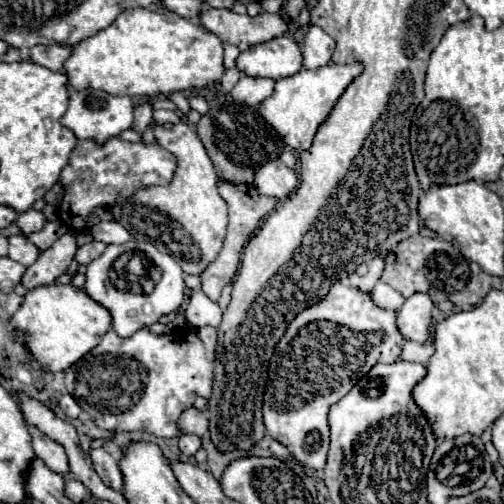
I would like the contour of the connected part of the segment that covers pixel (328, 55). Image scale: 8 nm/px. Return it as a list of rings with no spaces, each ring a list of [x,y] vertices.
[[[310,26],[302,48],[304,68],[316,70],[330,64],[334,48],[336,48],[336,42],[324,30],[320,30],[320,26]]]

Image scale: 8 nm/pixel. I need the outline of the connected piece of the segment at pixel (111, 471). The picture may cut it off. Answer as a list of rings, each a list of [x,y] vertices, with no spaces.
[[[104,448],[90,450],[90,458],[92,458],[92,464],[94,464],[94,470],[100,474],[100,478],[104,480],[106,486],[110,486],[114,490],[122,490],[124,488],[120,466]]]

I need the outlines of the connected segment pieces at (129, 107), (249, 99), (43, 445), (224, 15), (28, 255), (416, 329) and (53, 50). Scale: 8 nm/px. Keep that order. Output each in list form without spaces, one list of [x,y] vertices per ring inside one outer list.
[[[70,90],[70,102],[68,110],[62,116],[62,124],[70,128],[76,138],[94,138],[96,142],[104,142],[106,138],[118,136],[124,130],[128,130],[134,122],[134,100],[130,96],[110,96],[104,92],[94,92],[94,90]]]
[[[242,76],[230,94],[236,102],[244,102],[248,106],[258,106],[260,102],[264,102],[264,98],[272,96],[274,84],[276,84],[276,80],[272,80],[272,78]]]
[[[28,426],[28,432],[32,436],[32,448],[34,448],[34,454],[46,462],[48,468],[52,468],[54,472],[58,474],[64,474],[68,472],[68,456],[64,452],[64,448],[60,444],[56,444],[54,440],[50,440],[44,432],[40,432],[38,428],[34,426]]]
[[[206,8],[200,14],[200,26],[216,34],[222,42],[230,42],[240,50],[268,42],[286,34],[288,20],[282,14],[262,12],[258,16],[236,14],[232,10],[214,10]]]
[[[16,234],[16,236],[8,236],[8,242],[10,242],[10,252],[8,256],[24,266],[30,266],[36,258],[38,258],[38,248],[22,234]]]
[[[414,294],[410,296],[404,306],[398,310],[398,330],[414,342],[428,342],[432,332],[430,332],[430,324],[432,324],[432,308],[434,302],[428,294]]]
[[[34,46],[30,52],[30,60],[38,62],[40,66],[46,66],[48,70],[62,72],[64,70],[64,58],[72,54],[70,46]]]

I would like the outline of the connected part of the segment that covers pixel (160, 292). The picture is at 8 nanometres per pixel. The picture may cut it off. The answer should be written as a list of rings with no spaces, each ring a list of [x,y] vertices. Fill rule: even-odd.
[[[130,240],[126,244],[112,244],[106,248],[106,252],[92,260],[88,264],[88,272],[86,272],[86,286],[84,290],[96,300],[100,302],[102,306],[106,306],[112,314],[112,328],[118,336],[132,336],[134,332],[138,332],[140,328],[146,328],[146,326],[152,326],[158,322],[160,316],[164,314],[170,314],[170,312],[176,312],[184,300],[184,272],[180,268],[180,264],[170,256],[170,254],[164,254],[164,252],[158,252],[154,244],[148,244],[148,242],[138,242],[138,240]],[[124,252],[142,252],[158,270],[160,270],[160,280],[156,282],[154,290],[150,294],[136,294],[136,292],[130,292],[130,290],[118,290],[108,272],[112,270],[112,264],[116,258],[120,258]]]

